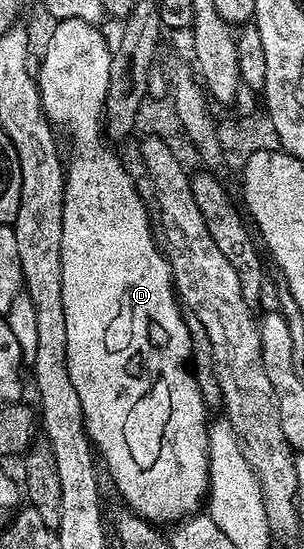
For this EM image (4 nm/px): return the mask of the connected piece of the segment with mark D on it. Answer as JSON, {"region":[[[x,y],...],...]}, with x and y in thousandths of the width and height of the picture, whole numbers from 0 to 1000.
{"region":[[[211,33],[201,35],[201,38],[194,38],[181,47],[191,49],[184,49],[181,55],[168,58],[164,71],[158,71],[151,77],[151,93],[145,93],[138,98],[138,115],[128,117],[125,128],[118,120],[118,144],[125,151],[128,175],[138,179],[141,204],[181,231],[194,233],[194,230],[217,230],[217,244],[224,250],[230,250],[230,266],[237,271],[243,271],[243,282],[234,284],[230,295],[224,288],[224,293],[211,302],[211,344],[204,348],[204,435],[197,437],[197,452],[204,454],[204,566],[211,568],[211,597],[224,605],[224,648],[217,650],[217,661],[224,663],[224,685],[237,692],[237,707],[250,707],[250,721],[263,721],[270,758],[283,770],[283,792],[296,796],[306,818],[329,829],[332,840],[336,834],[342,840],[349,840],[349,849],[355,854],[362,854],[362,871],[368,876],[375,876],[378,889],[388,891],[395,898],[401,898],[405,911],[414,913],[405,916],[411,916],[418,923],[434,925],[441,934],[451,936],[457,944],[474,944],[484,947],[510,947],[507,944],[523,944],[523,947],[533,951],[553,949],[556,944],[605,942],[602,945],[609,945],[615,940],[635,938],[641,931],[655,927],[651,913],[658,913],[661,907],[668,913],[668,909],[681,905],[684,887],[691,883],[691,818],[684,816],[684,794],[678,792],[678,785],[684,781],[684,760],[678,761],[684,741],[674,729],[664,725],[658,707],[645,699],[645,692],[638,690],[638,678],[625,661],[625,594],[618,592],[618,585],[612,587],[615,574],[605,570],[602,559],[592,556],[592,545],[579,534],[572,501],[559,495],[559,479],[553,475],[549,464],[526,454],[523,443],[520,448],[513,443],[507,443],[507,426],[500,421],[493,421],[493,390],[487,384],[480,384],[477,372],[467,370],[477,368],[470,355],[457,353],[454,344],[447,344],[441,339],[441,332],[421,322],[421,319],[414,319],[414,310],[408,304],[401,304],[398,286],[391,286],[378,275],[372,281],[368,275],[345,273],[345,270],[336,268],[336,259],[342,260],[339,200],[345,197],[345,175],[355,168],[359,153],[359,117],[368,93],[365,78],[349,78],[349,69],[332,62],[329,56],[322,56],[326,49],[319,46],[276,40],[266,33]]]}

